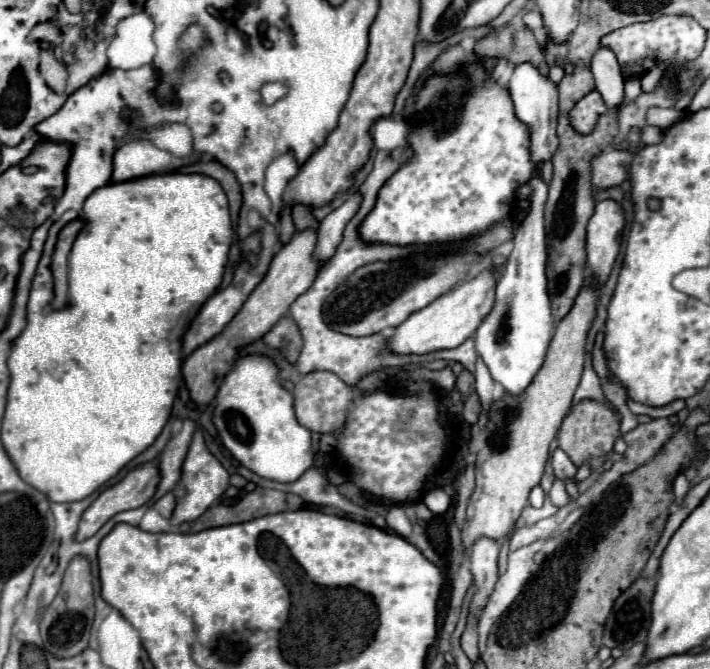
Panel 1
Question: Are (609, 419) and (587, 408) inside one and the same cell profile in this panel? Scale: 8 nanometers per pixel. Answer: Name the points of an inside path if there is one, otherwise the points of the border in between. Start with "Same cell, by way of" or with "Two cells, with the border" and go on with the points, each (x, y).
Same cell, by way of (608, 417)

